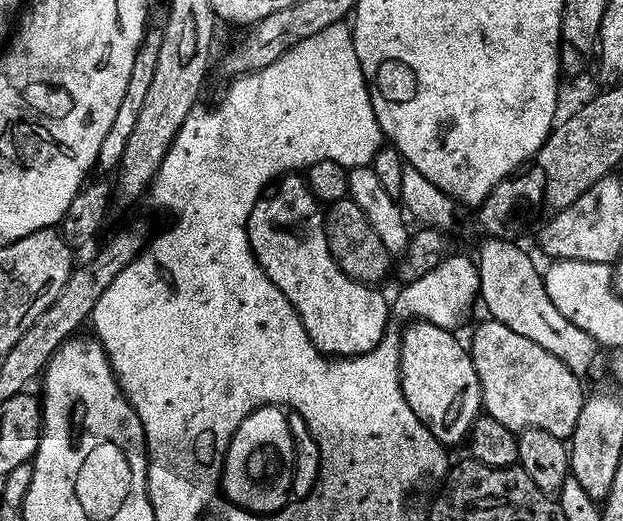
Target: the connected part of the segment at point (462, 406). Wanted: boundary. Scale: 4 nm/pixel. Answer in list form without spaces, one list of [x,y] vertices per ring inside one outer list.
[[[416,319],[402,329],[401,390],[409,410],[421,418],[421,422],[437,438],[440,444],[452,446],[468,439],[475,419],[481,414],[481,382],[473,370],[470,351],[455,337],[450,328],[431,324],[428,320]]]

